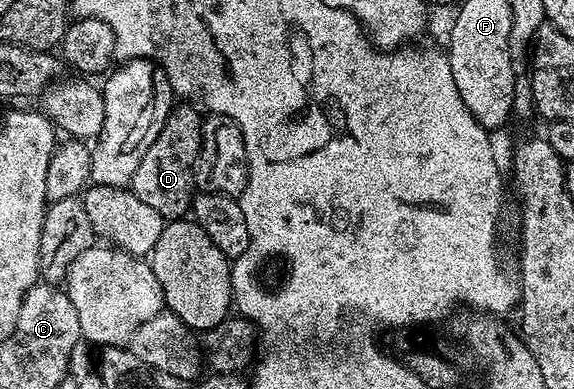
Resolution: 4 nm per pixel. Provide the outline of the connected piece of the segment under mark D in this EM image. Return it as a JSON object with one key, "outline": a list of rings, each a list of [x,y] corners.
{"outline":[[[178,104],[174,111],[162,122],[162,127],[150,138],[144,160],[136,168],[129,189],[134,191],[144,204],[156,208],[163,220],[178,220],[182,213],[191,209],[191,201],[196,194],[194,184],[194,161],[198,159],[198,149],[202,143],[202,118],[193,110],[193,105]]]}

